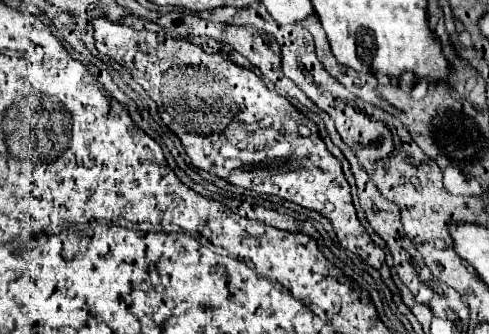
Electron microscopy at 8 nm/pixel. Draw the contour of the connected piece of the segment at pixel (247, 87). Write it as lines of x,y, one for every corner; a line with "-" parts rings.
96,17
92,23
96,49
102,55
108,55
114,61
122,63
132,73
132,77
144,87
144,91
156,101
162,121
180,137
194,167
214,173
232,185
254,189
258,193
278,195
282,199
294,201
306,209
314,209
326,215
334,223
340,245
360,255
362,261
370,267
378,269
382,273
384,283
394,293
394,301
400,307
400,311
408,311
402,303
398,287
392,281
384,251
374,245
374,241
356,217
356,209
350,197
350,185
342,173
342,165
326,149
318,133
318,125
314,121
310,121
302,111
298,111
286,97
266,89
264,81
254,71
240,67
230,59
224,59
220,53
204,53
198,45
192,45
186,39
174,39
164,35
162,31
138,31
126,25
116,25
106,17

